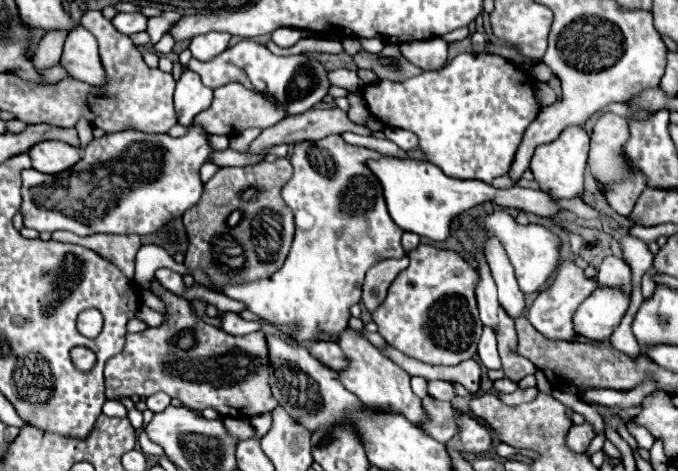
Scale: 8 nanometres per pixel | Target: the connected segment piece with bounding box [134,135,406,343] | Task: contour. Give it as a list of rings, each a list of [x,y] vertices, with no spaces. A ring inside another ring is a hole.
[[[330,135],[314,143],[304,141],[292,147],[290,163],[294,173],[284,185],[282,197],[294,213],[296,235],[282,269],[270,279],[212,287],[208,275],[204,277],[202,271],[184,269],[184,265],[176,263],[160,245],[142,245],[136,255],[134,281],[142,289],[148,289],[154,271],[160,267],[168,267],[180,275],[192,275],[198,285],[244,301],[248,309],[262,319],[278,325],[298,325],[300,331],[294,339],[300,343],[310,341],[318,333],[344,331],[348,327],[350,307],[362,297],[362,283],[368,267],[382,259],[400,259],[406,255],[400,243],[402,231],[386,211],[380,181],[366,165],[366,161],[380,157],[378,151],[344,143],[340,135]]]

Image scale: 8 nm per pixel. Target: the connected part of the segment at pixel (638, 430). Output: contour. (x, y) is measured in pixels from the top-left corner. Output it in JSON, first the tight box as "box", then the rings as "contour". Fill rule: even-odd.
{"box":[628,419,654,451],"contour":[[[632,419],[628,421],[628,431],[634,435],[634,439],[638,441],[638,447],[640,449],[646,449],[646,451],[652,449],[652,443],[654,443],[652,435],[648,431],[644,431],[640,425],[632,425]]]}

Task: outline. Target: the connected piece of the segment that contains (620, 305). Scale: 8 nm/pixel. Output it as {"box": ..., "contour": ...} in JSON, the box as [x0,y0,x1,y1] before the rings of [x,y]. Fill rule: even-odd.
{"box":[572,287,630,341],"contour":[[[598,287],[576,311],[572,323],[576,335],[586,339],[604,341],[608,339],[614,329],[620,325],[630,297],[618,289]]]}

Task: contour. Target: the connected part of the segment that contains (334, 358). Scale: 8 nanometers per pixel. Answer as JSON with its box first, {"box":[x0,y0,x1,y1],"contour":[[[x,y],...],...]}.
{"box":[310,343,348,371],"contour":[[[310,343],[310,351],[330,369],[342,371],[344,367],[348,367],[348,359],[344,359],[344,353],[340,351],[338,343]]]}

